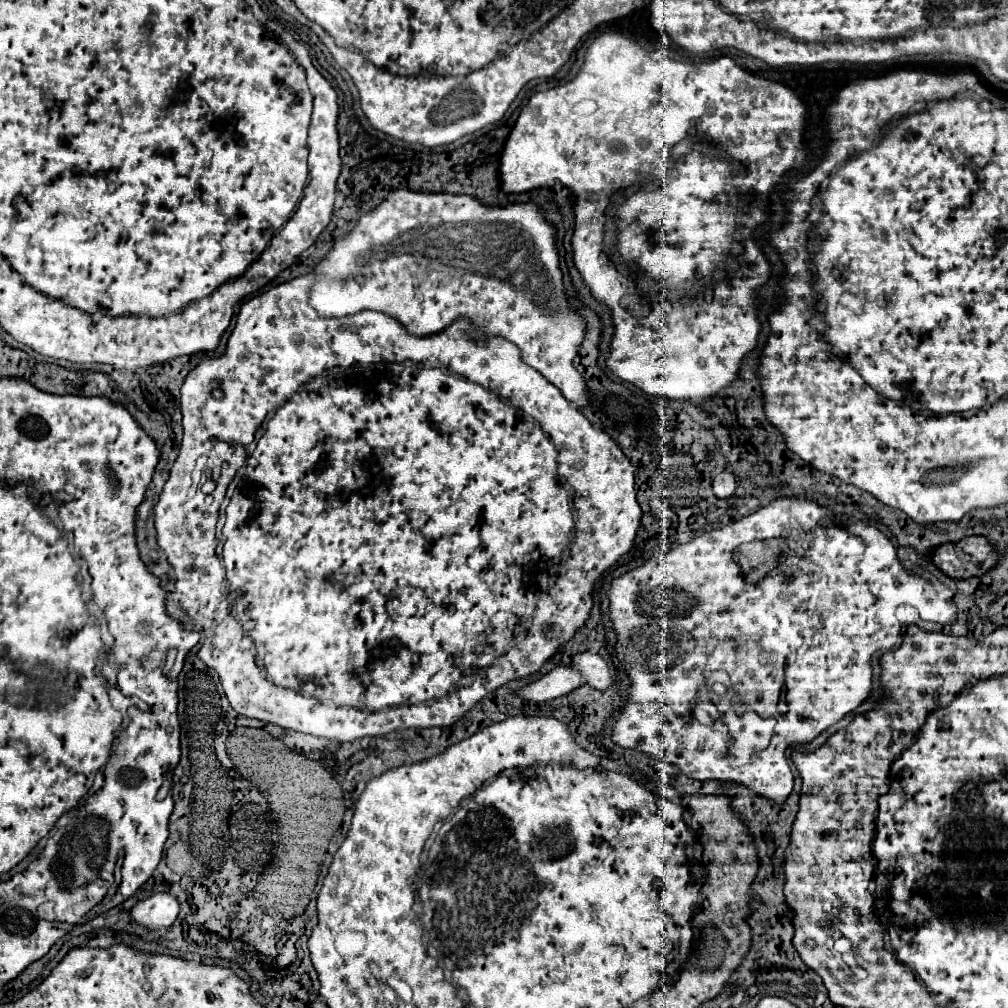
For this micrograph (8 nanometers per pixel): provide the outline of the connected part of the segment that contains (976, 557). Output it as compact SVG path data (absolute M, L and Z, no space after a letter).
M968 536L960 542L948 542L932 548L928 558L950 578L972 578L994 568L998 552L986 538Z

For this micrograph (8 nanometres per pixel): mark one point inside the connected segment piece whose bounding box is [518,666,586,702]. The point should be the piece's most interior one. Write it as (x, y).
(563, 679)

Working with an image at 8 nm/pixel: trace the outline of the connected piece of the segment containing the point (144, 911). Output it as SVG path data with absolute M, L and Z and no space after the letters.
M158 892L138 902L132 908L132 918L150 930L158 930L172 926L172 922L178 918L178 912L180 912L178 898L170 892Z

